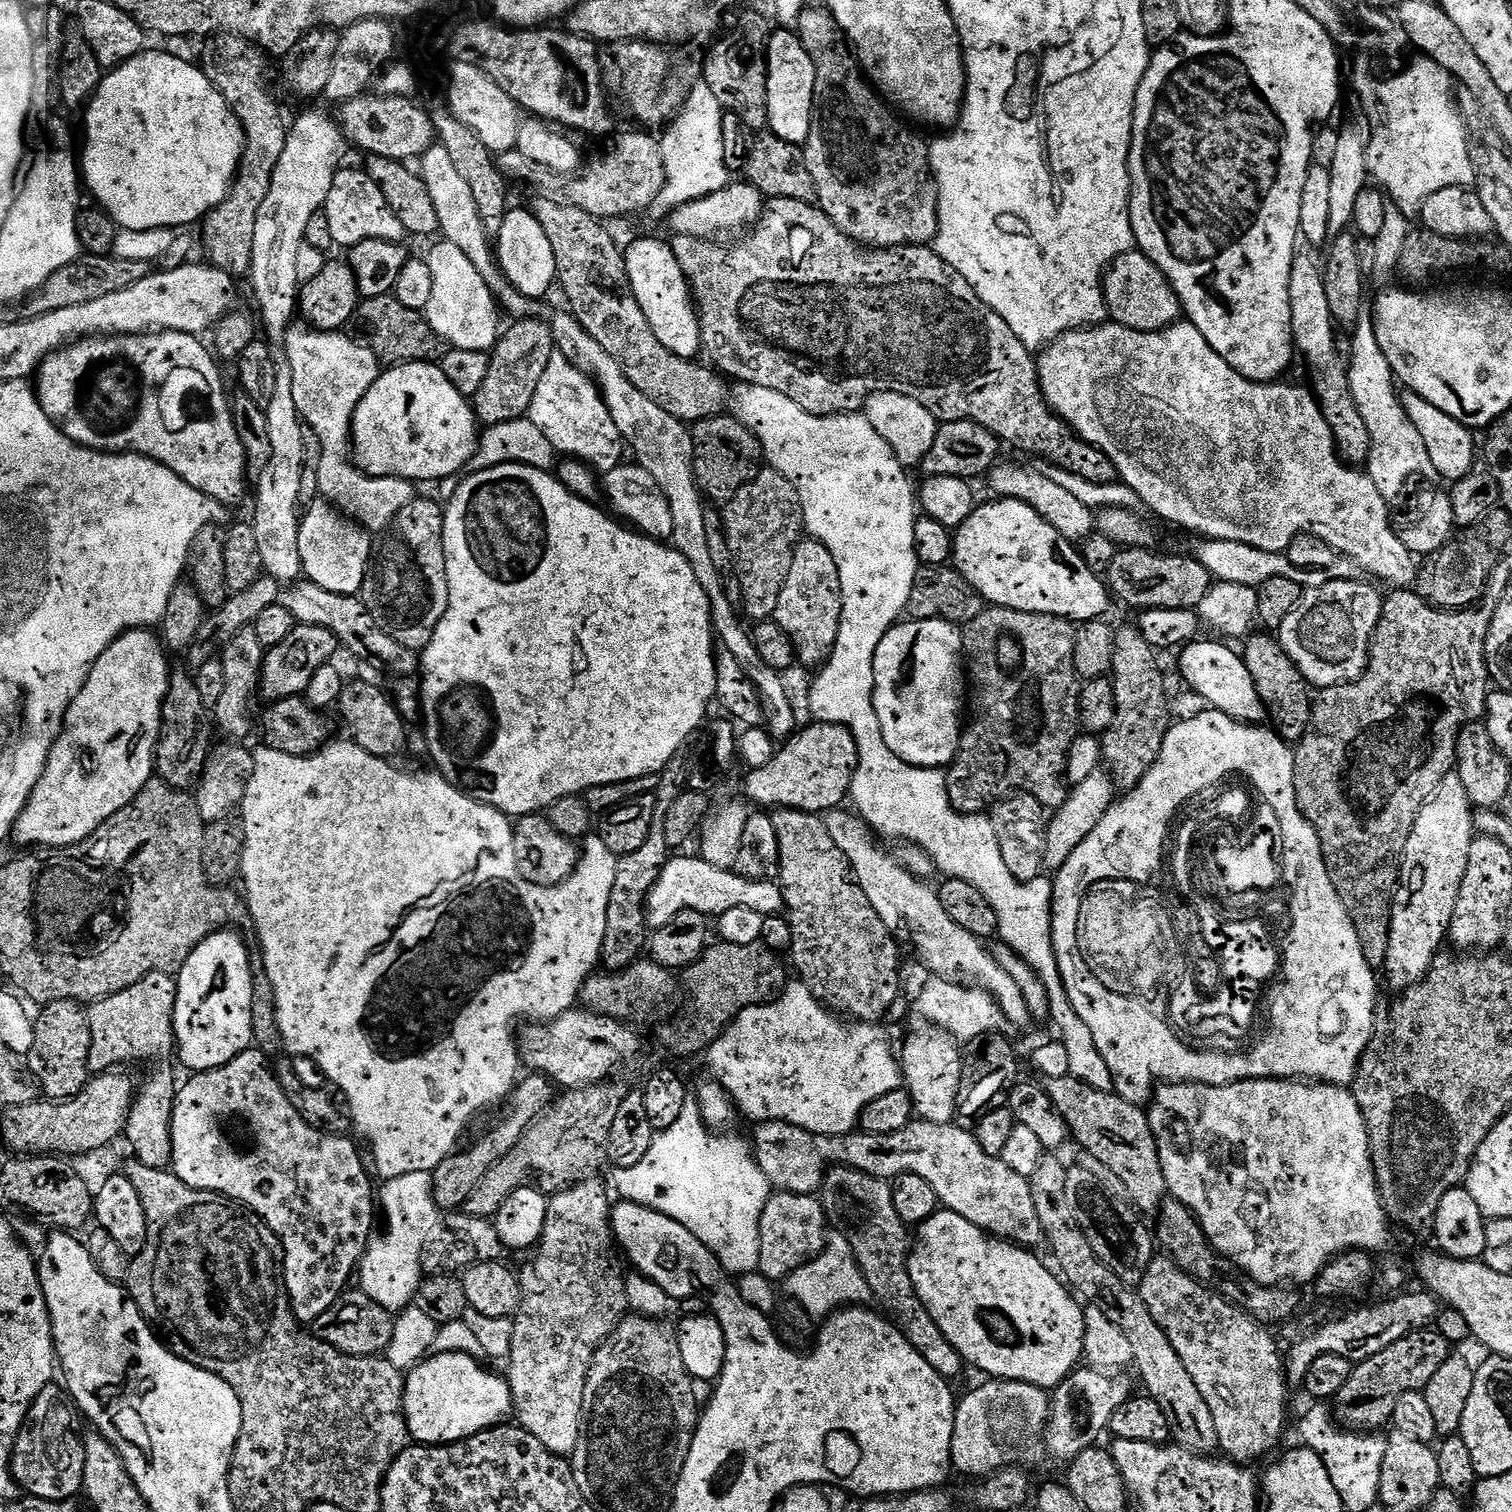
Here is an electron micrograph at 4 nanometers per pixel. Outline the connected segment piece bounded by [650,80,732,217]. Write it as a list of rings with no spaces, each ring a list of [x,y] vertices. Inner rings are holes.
[[[698,80],[687,93],[688,98],[682,111],[665,127],[660,138],[667,180],[650,210],[652,214],[664,217],[682,205],[724,189],[732,178],[724,160],[724,108],[715,97],[714,90],[703,80]]]

